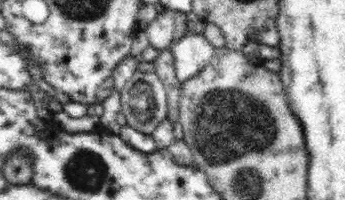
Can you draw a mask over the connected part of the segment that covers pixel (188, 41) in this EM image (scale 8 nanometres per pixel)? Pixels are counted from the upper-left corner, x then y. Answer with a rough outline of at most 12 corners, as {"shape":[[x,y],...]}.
{"shape":[[179,34],[171,45],[183,83],[215,55],[203,34]]}

